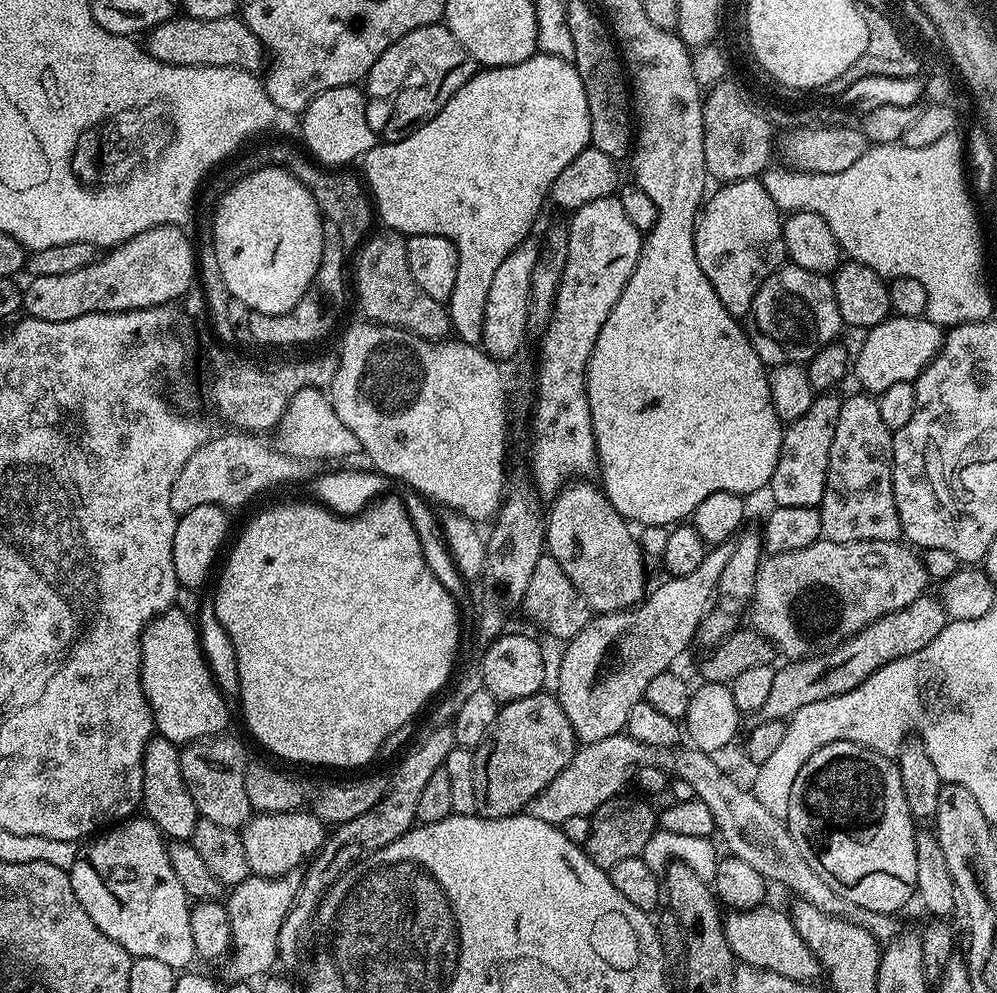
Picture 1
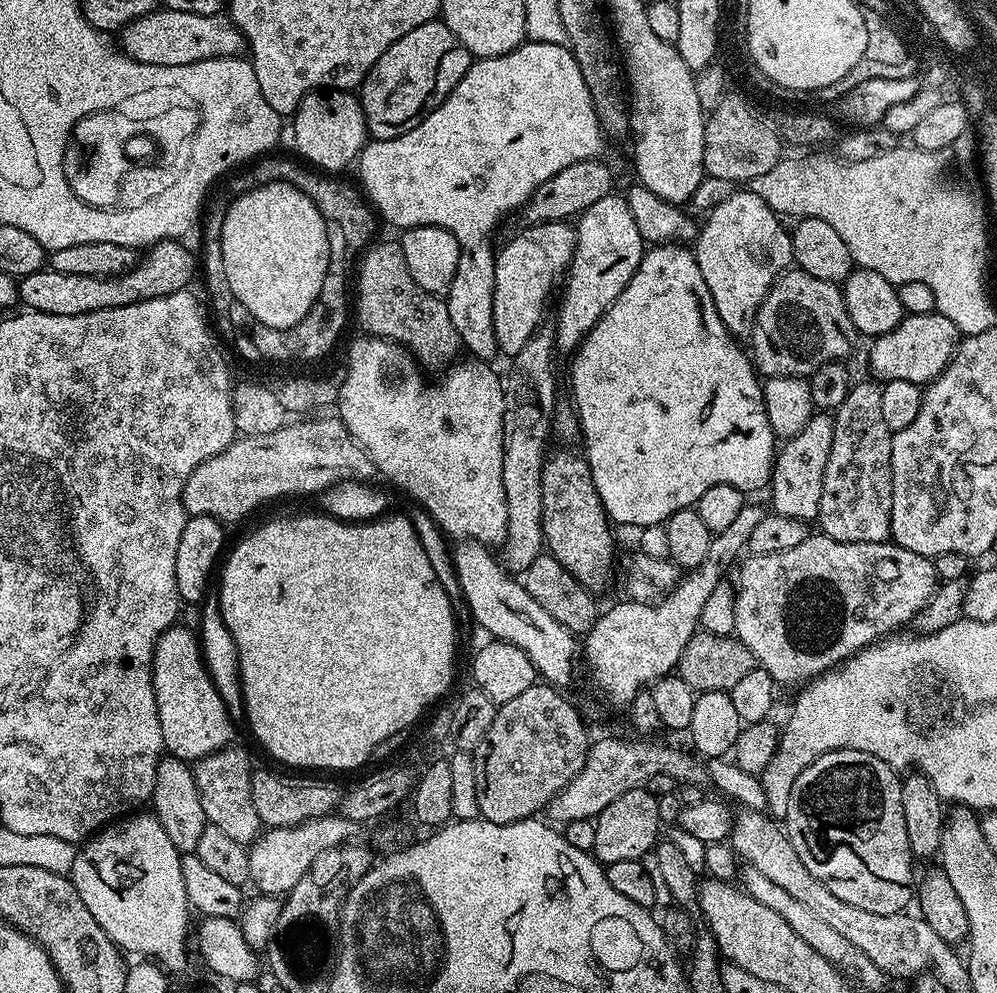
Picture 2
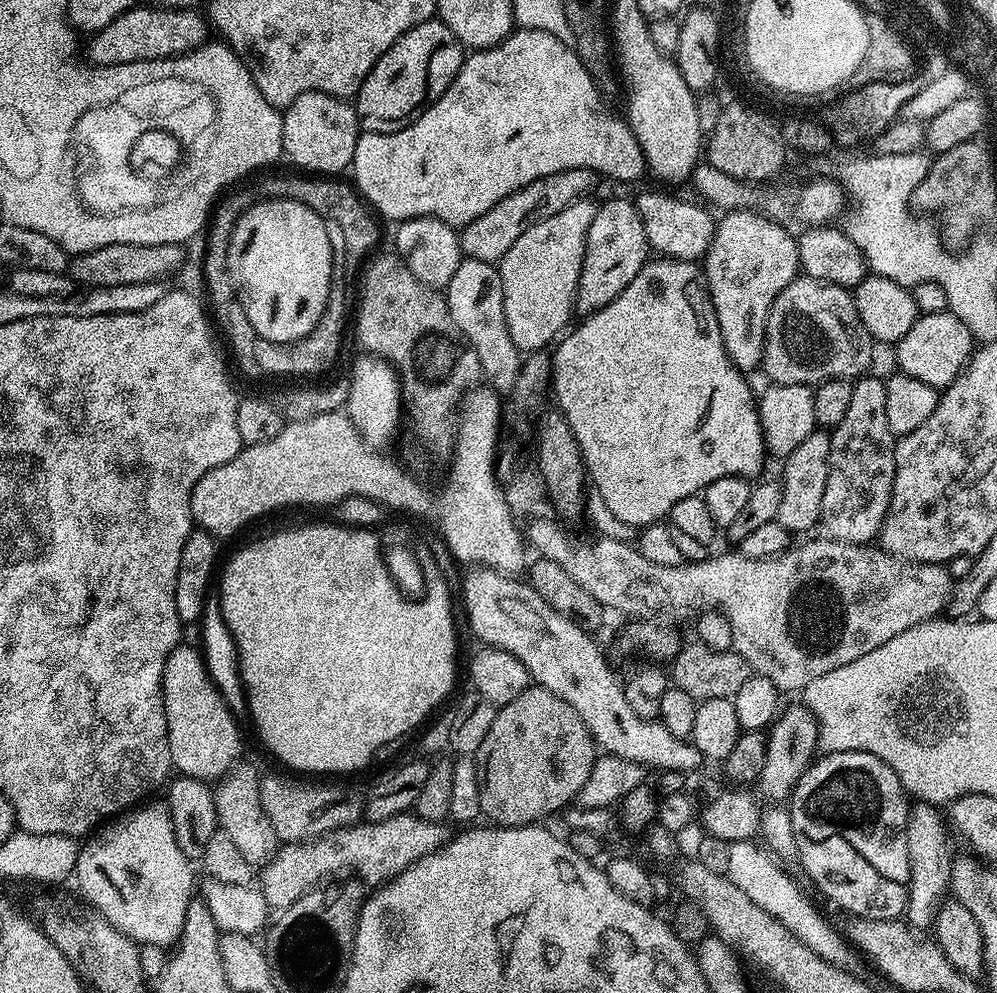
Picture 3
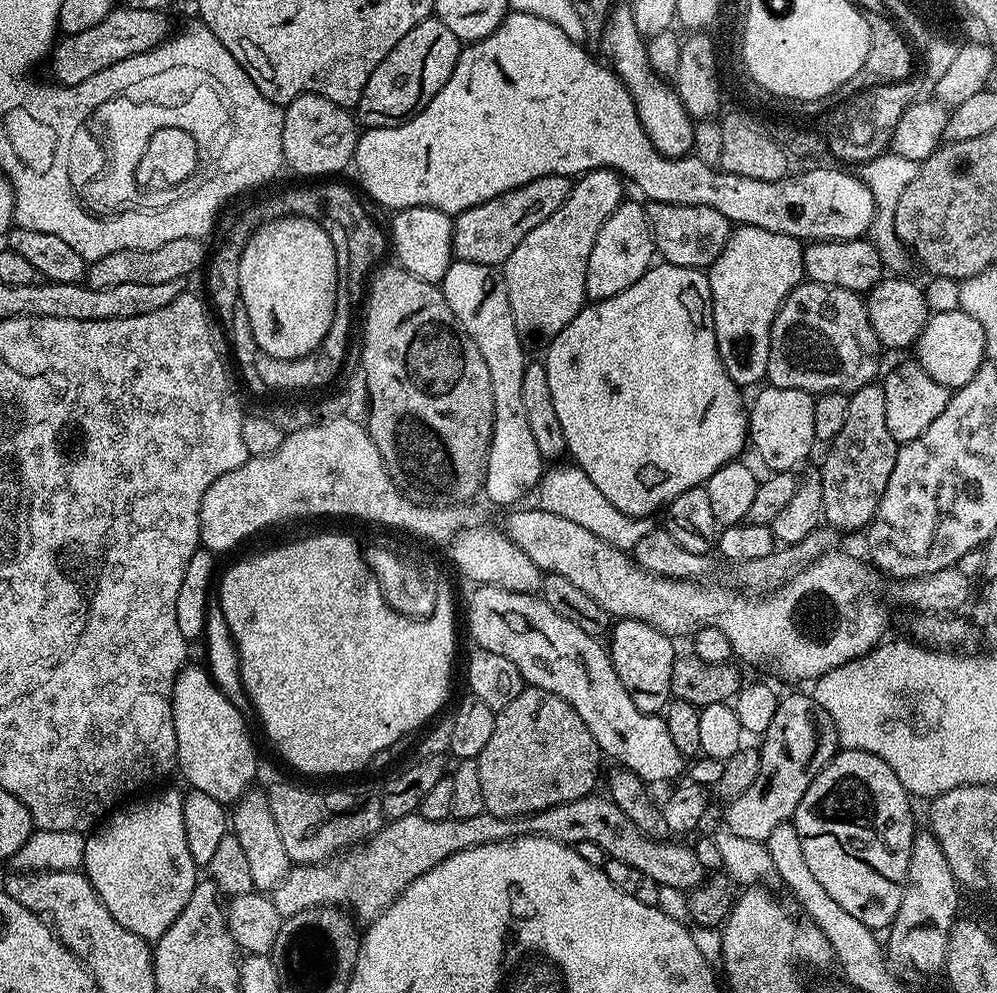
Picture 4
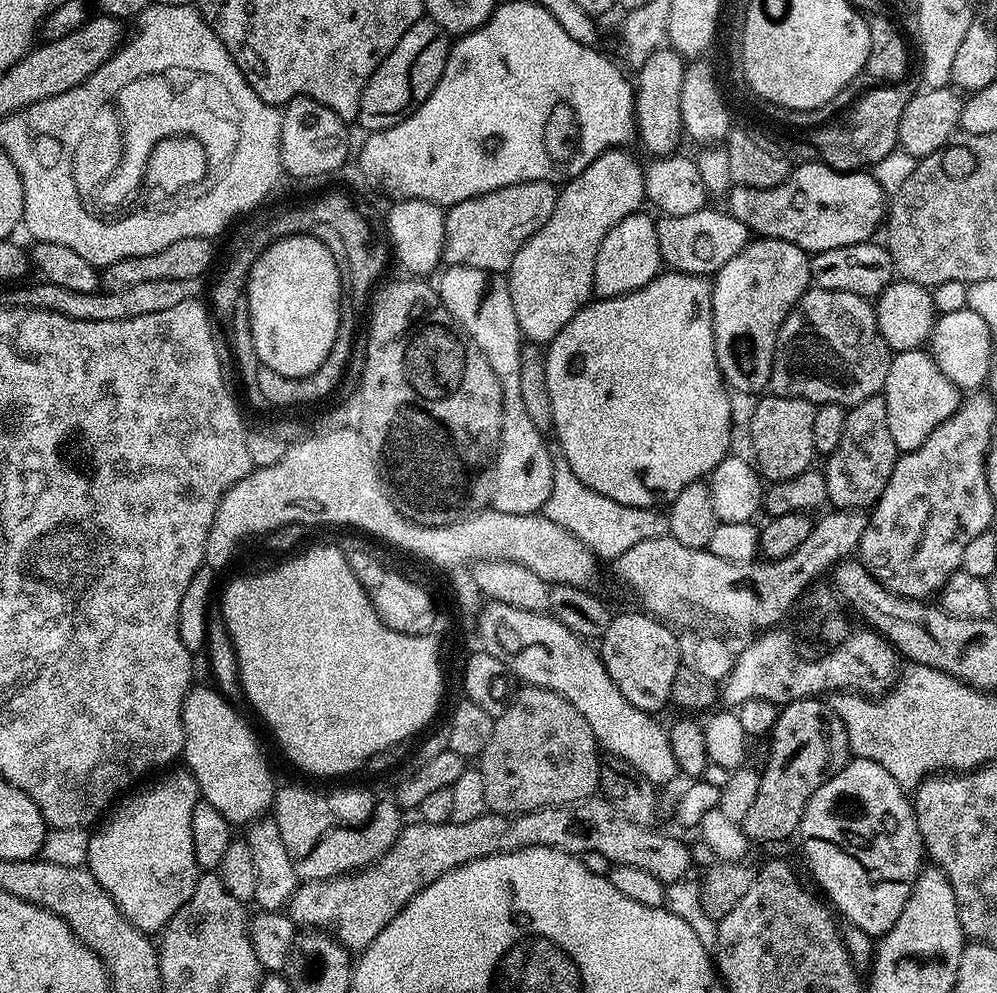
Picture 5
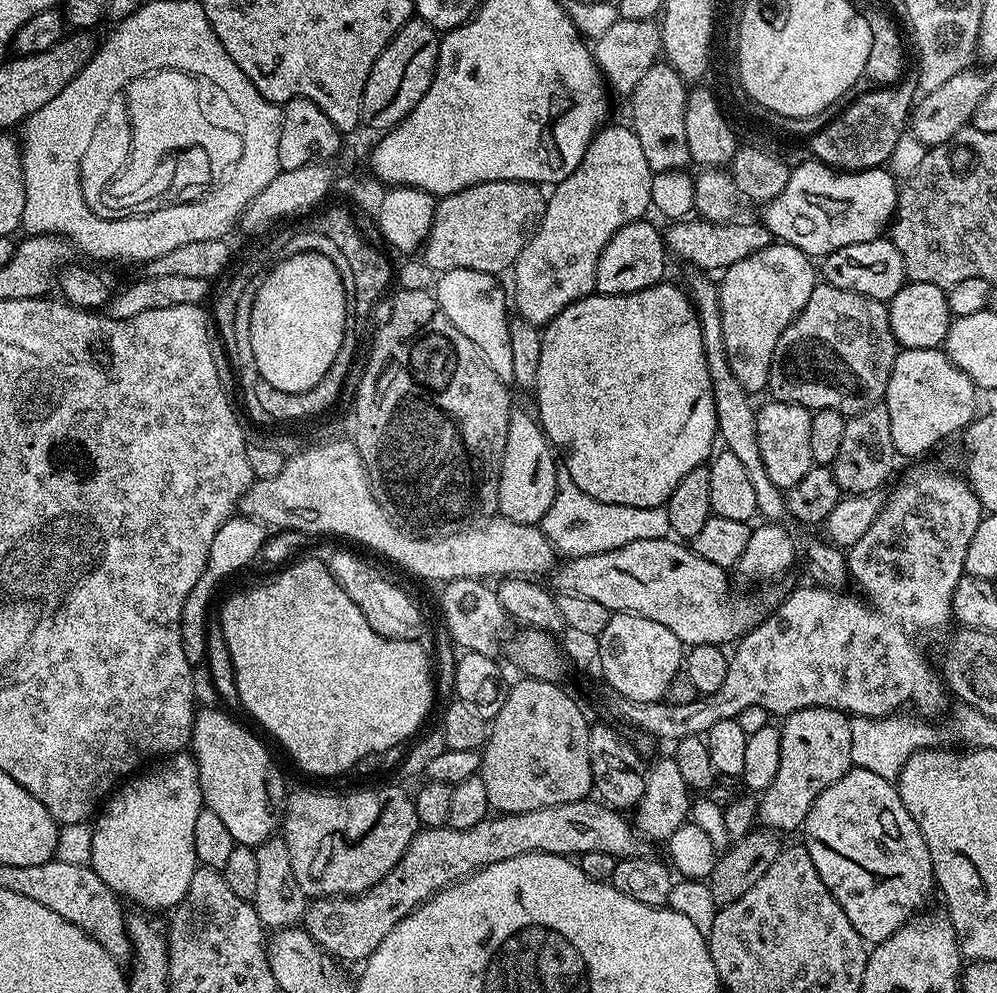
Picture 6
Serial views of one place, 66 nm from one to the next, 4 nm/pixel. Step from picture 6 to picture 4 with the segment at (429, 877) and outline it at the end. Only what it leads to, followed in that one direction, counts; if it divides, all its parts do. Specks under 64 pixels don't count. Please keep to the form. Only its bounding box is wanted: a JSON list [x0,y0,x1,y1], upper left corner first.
[270,794,706,922]

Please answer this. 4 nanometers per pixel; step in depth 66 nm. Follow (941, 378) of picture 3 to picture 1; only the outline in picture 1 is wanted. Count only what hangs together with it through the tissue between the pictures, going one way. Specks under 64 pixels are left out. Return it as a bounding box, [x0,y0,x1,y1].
[854,314,945,394]

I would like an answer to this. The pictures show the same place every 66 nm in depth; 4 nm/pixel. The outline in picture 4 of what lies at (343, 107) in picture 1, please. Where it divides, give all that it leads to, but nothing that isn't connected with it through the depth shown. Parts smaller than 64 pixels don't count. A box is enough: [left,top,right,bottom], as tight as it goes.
[282,92,358,178]

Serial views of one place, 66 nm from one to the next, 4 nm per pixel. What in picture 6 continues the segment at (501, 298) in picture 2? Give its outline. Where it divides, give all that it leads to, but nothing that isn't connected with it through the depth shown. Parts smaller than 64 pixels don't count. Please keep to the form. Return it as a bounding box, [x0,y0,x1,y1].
[510,123,653,326]

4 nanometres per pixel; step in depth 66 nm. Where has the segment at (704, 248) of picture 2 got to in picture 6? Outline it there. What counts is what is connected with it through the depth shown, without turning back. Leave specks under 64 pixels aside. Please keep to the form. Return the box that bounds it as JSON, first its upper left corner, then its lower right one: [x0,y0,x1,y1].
[719,242,818,394]

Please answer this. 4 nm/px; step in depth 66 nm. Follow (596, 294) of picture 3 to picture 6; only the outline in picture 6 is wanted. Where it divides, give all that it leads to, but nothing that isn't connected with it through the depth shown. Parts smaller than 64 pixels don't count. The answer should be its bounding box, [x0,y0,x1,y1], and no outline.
[596,218,665,296]

